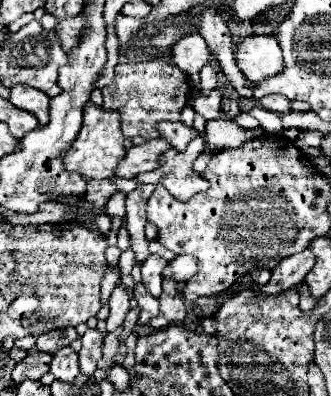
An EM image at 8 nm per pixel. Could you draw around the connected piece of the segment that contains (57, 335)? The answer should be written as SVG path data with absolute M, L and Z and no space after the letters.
M61 328L61 330L53 330L49 334L41 334L37 338L37 350L41 352L55 352L63 346L69 346L73 340L77 338L75 328Z

